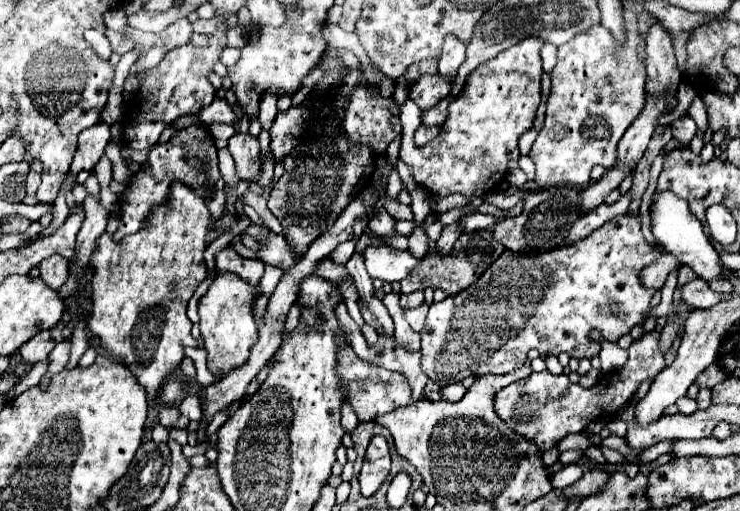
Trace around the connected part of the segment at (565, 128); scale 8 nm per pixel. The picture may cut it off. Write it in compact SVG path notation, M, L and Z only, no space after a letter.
M625 7L625 43L613 43L613 35L609 35L609 29L603 25L595 25L585 33L575 35L571 41L559 47L557 53L557 65L553 67L551 75L551 95L547 99L547 111L545 111L545 123L529 151L529 157L533 159L537 171L535 171L535 183L543 187L563 185L587 185L589 173L595 165L603 165L605 169L611 169L617 161L617 143L621 135L627 131L627 127L633 123L633 119L639 115L641 107L645 105L645 65L639 57L639 41L641 33L637 27L637 13Z

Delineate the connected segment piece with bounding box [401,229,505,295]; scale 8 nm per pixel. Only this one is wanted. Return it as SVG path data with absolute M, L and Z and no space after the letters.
M479 229L479 231L473 231L473 233L463 233L449 255L445 255L445 257L439 257L437 253L425 255L423 261L419 263L419 267L415 269L415 273L401 281L401 293L413 293L415 289L421 289L421 291L423 291L423 289L427 289L427 287L443 289L447 295L459 293L459 291L467 289L473 281L477 281L477 279L481 277L481 273L483 273L503 251L505 251L505 247L501 247L501 245L495 243L491 229Z

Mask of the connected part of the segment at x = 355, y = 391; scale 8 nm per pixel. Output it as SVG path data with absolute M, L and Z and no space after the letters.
M351 349L341 351L339 363L341 363L339 365L341 379L347 383L347 401L353 405L359 421L371 421L387 411L393 411L395 407L407 407L413 403L411 387L401 373L387 371L373 363L365 363Z

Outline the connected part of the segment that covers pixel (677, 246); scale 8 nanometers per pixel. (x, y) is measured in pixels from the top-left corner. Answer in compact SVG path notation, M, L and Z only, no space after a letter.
M661 193L655 199L655 205L651 207L651 227L653 227L653 235L655 239L669 251L673 253L679 263L691 267L699 279L703 279L705 283L723 279L723 265L719 261L719 253L713 249L713 243L709 241L709 237L703 231L701 221L689 211L687 201L677 199L673 193Z

